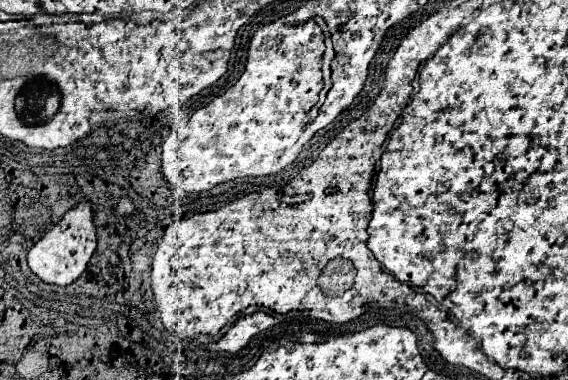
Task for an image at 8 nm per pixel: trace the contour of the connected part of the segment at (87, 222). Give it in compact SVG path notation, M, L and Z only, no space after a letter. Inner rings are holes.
M88 199L78 201L70 211L64 213L58 225L54 225L30 251L28 251L28 267L34 275L38 275L46 283L54 285L70 285L76 281L86 269L92 253L96 249L96 223L94 209Z

